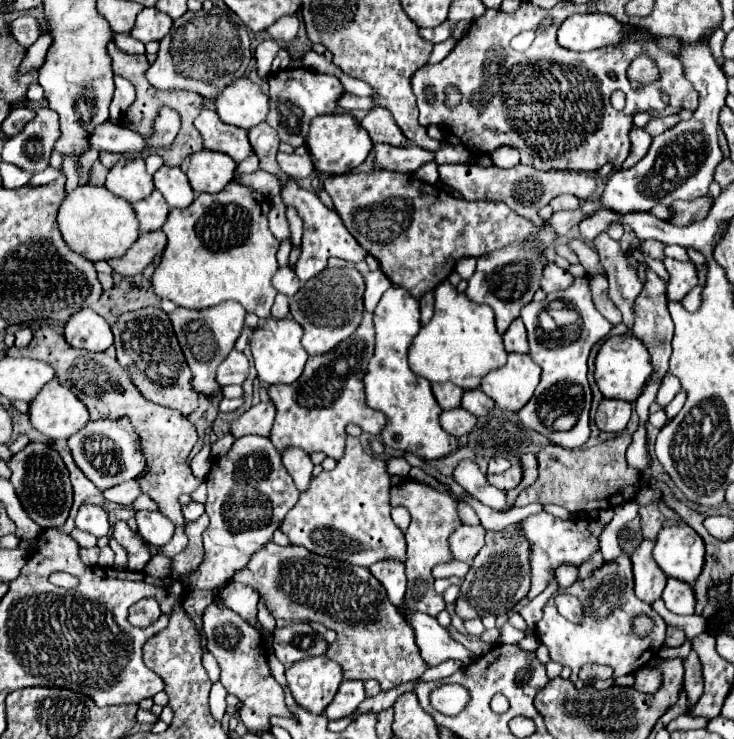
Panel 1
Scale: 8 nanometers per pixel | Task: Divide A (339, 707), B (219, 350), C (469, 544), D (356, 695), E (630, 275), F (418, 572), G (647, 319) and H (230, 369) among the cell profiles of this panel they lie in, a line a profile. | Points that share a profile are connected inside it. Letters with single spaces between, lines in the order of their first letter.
A D
B
C
E
F
G
H

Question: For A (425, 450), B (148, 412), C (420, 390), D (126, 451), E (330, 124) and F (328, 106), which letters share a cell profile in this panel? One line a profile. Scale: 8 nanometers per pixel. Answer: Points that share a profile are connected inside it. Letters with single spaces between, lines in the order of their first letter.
A C
B
D
E
F

